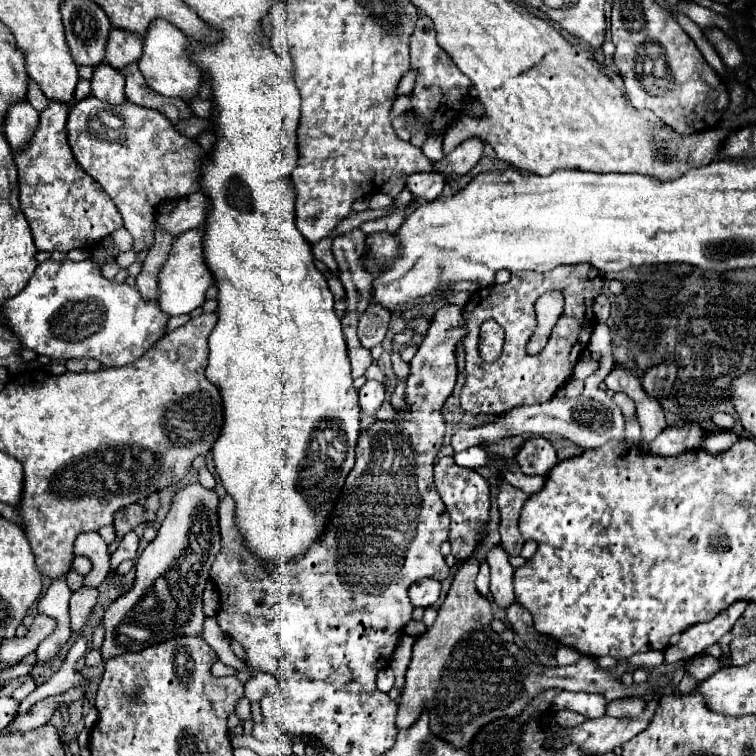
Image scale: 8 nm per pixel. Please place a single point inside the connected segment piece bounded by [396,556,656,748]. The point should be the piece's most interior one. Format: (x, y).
(465, 674)

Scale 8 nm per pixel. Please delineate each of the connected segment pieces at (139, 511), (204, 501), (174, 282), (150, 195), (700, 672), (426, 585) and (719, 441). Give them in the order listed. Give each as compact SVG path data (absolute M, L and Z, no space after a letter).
M130 504L126 508L122 508L120 512L114 514L114 528L116 528L116 540L108 546L108 552L114 552L118 548L118 544L122 542L122 538L134 530L138 524L142 524L144 520L148 520L148 510L140 504Z
M186 484L174 494L156 538L144 548L136 562L134 586L104 610L106 634L100 650L104 662L120 654L140 652L176 636L198 636L202 632L206 618L202 612L202 592L208 580L208 568L220 552L216 504L216 492L200 484Z
M194 228L194 230L180 234L170 248L170 256L164 262L164 268L158 274L156 302L158 302L160 310L168 316L190 314L196 308L200 308L200 304L204 302L206 290L214 284L212 274L208 274L208 268L202 262L202 232L204 232L202 228Z
M92 94L72 106L66 128L78 164L122 212L124 228L134 238L132 250L148 250L154 244L152 222L156 208L162 202L186 198L198 190L198 160L206 154L202 146L176 132L162 112L132 102L108 104Z
M702 654L698 658L694 658L688 664L688 672L696 678L696 680L706 680L708 676L712 676L712 672L720 670L720 666L724 666L718 658L710 656L710 654Z
M420 580L420 582L416 582L416 584L410 588L408 596L410 596L410 600L412 600L414 606L428 608L428 606L432 606L432 604L438 600L440 588L442 588L442 586L440 586L438 580Z
M706 430L706 434L702 436L700 448L708 450L710 454L720 454L724 450L728 450L734 442L738 440L738 436L732 430Z

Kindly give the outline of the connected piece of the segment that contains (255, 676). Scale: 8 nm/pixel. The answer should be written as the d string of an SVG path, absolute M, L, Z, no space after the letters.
M262 670L252 672L250 680L246 682L246 698L250 702L260 702L264 696L274 694L276 690L278 690L276 678L268 672L262 672Z

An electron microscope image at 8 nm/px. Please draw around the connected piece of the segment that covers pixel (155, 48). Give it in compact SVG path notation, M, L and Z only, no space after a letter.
M156 18L150 22L144 34L144 46L142 46L142 56L138 58L138 68L146 80L146 84L154 90L160 92L162 96L172 96L172 98L184 98L190 100L196 96L196 90L200 86L202 74L198 68L194 68L186 56L186 48L190 40L170 22Z

